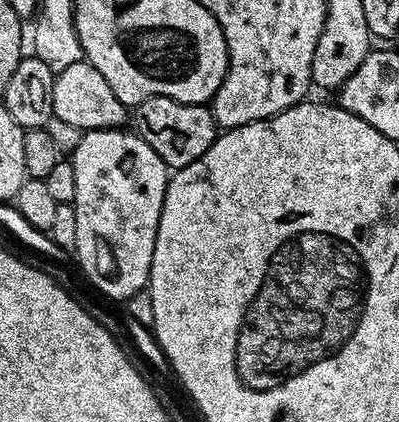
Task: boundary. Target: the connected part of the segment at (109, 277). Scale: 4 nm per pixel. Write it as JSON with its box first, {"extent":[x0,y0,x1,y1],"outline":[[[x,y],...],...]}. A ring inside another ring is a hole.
{"extent":[72,127,168,301],"outline":[[[95,127],[93,131],[87,131],[81,136],[79,144],[72,152],[72,164],[75,173],[75,195],[72,202],[76,213],[76,245],[72,248],[73,254],[78,254],[78,263],[86,274],[86,279],[102,295],[110,299],[125,301],[133,297],[136,292],[143,290],[149,284],[150,270],[152,269],[152,253],[156,249],[156,233],[160,225],[160,213],[164,205],[164,193],[168,182],[168,168],[164,160],[144,141],[137,133],[130,129],[117,127]]]}

